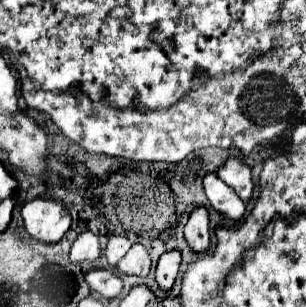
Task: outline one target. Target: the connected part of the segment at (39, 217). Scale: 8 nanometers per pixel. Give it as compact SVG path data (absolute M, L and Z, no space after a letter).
M38 196L24 204L22 218L26 232L42 242L58 242L70 230L70 212L64 202Z

